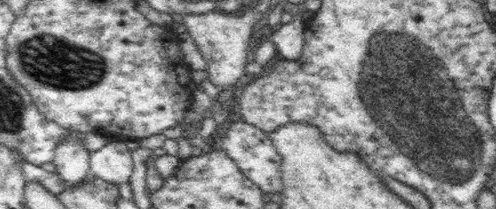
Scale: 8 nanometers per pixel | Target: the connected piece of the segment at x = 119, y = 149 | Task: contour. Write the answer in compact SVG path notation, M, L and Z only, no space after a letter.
M109 142L90 152L90 173L109 183L129 181L133 169L133 156L125 142Z

